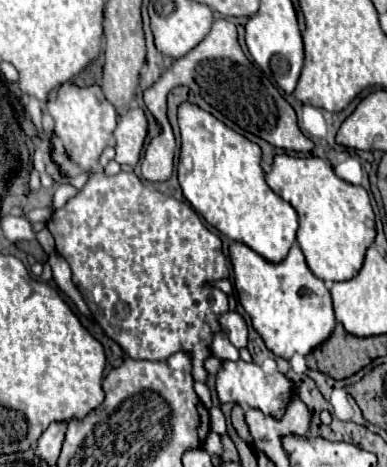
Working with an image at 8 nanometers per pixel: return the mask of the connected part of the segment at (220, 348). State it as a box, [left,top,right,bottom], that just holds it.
[211,333,239,361]

